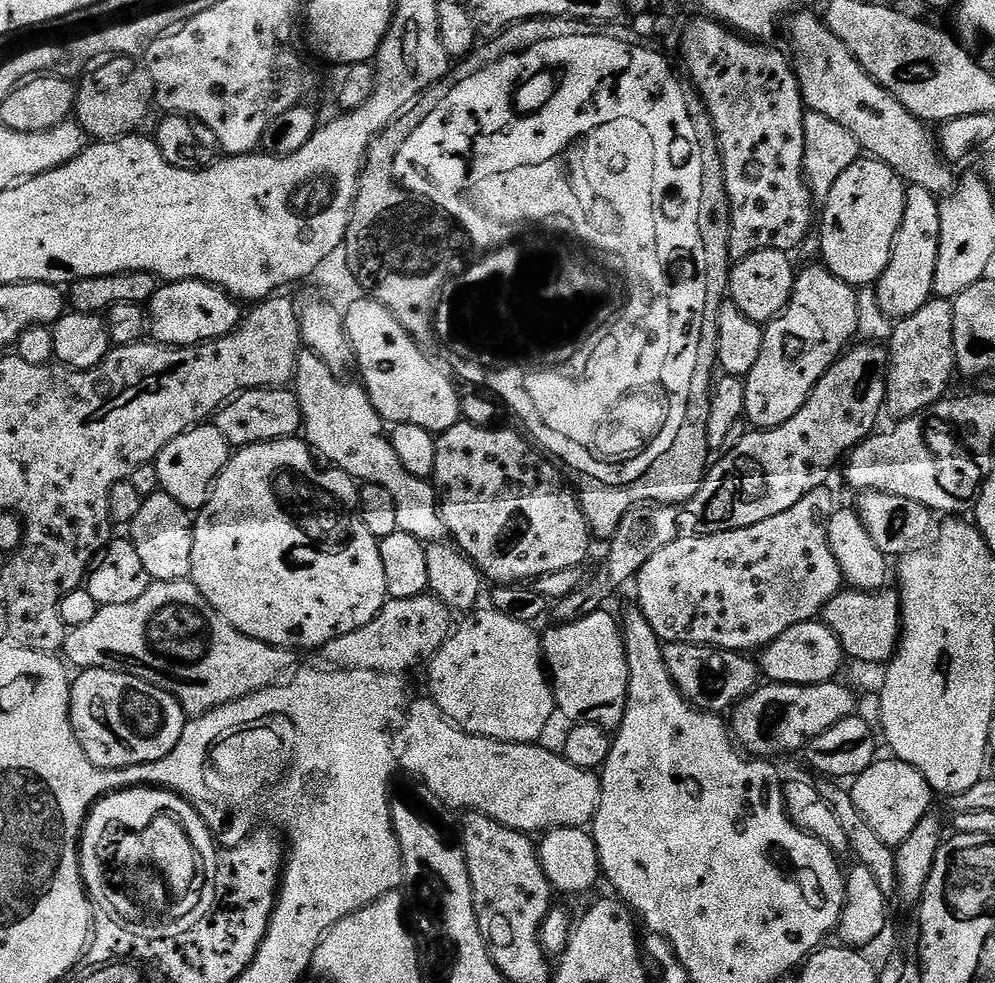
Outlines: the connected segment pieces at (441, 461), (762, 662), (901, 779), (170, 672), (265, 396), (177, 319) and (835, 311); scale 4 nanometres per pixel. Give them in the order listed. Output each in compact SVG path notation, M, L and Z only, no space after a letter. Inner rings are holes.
M457 422L449 425L443 432L436 436L436 461L434 462L434 487L438 493L438 516L448 527L452 534L451 539L475 562L477 568L485 577L488 576L496 584L519 584L527 581L527 576L541 578L551 572L575 568L582 564L582 560L588 556L588 538L590 539L590 529L587 518L584 517L583 508L573 485L564 481L564 476L560 473L561 465L555 459L547 460L543 456L545 453L531 439L519 436L516 432L511 432L508 428L496 428L497 426L485 426L482 424L470 424L467 422Z
M819 619L790 626L759 653L758 667L773 684L827 684L835 681L840 663L845 663L840 639ZM761 655L761 656L760 656Z
M895 758L887 759L873 761L866 771L855 777L851 783L853 786L850 787L850 795L874 834L878 835L882 842L897 848L931 811L930 804L934 793L925 776L916 767Z
M188 578L152 580L136 600L97 607L90 622L82 622L82 626L71 629L65 635L62 652L73 669L109 668L129 672L166 690L192 718L241 700L251 692L273 687L283 677L280 675L291 666L293 656L291 651L275 648L239 632L233 624L226 622L226 618L222 618L222 614L218 614L218 610L214 610L214 606L210 606L210 602L206 602Z
M253 386L237 391L236 395L220 405L214 416L218 430L228 439L229 445L243 446L262 440L278 440L299 433L302 428L300 403L295 391L284 386Z
M176 278L157 287L150 299L150 324L161 344L195 344L224 336L241 323L237 297L204 278Z
M825 266L799 269L796 284L792 287L792 296L788 299L788 305L767 321L764 328L762 350L744 380L744 389L746 390L744 416L746 420L749 420L749 425L772 428L791 417L803 405L824 372L853 343L852 335L855 334L856 328L861 327L856 294L857 289L853 285L835 276Z

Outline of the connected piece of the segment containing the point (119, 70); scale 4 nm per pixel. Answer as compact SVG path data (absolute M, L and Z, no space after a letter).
M115 55L103 61L79 79L76 86L74 116L92 138L111 139L131 131L145 114L154 98L152 79L147 67L135 57Z

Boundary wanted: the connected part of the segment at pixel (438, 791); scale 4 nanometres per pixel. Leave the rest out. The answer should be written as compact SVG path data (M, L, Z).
M431 699L416 700L408 708L408 717L399 729L404 737L404 764L428 776L428 789L433 797L444 796L444 806L480 812L502 826L525 834L543 834L553 828L584 828L596 817L600 801L600 777L595 771L574 766L559 751L551 752L534 744L504 744L485 736L471 736L444 719Z

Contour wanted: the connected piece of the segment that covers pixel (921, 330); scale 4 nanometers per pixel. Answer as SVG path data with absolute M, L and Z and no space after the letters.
M933 298L917 312L901 316L893 323L896 325L892 328L892 337L886 340L888 408L919 410L949 391L948 383L952 380L952 368L954 372L956 364L952 305L951 299Z

